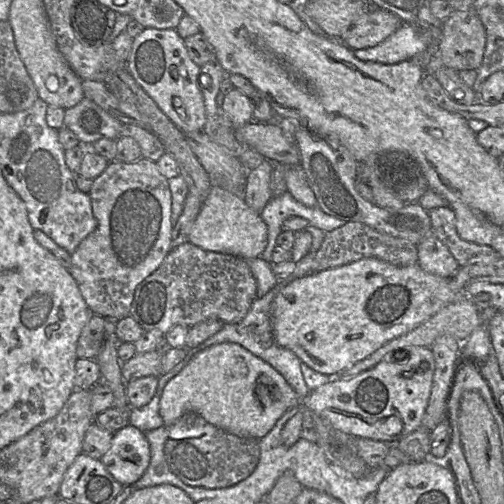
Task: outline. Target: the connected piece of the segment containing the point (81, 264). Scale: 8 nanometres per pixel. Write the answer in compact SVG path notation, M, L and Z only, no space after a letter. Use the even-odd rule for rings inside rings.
M141 158L133 163L111 161L95 179L88 193L92 212L97 220L96 230L83 239L71 254L70 275L77 283L86 305L93 314L106 320L118 321L130 316L130 307L137 286L162 264L171 251L173 224L172 195L156 162Z

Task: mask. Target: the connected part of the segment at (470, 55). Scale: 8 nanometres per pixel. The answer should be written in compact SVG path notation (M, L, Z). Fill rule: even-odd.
M471 7L453 11L443 21L438 54L444 66L457 70L477 70L486 48L486 31L477 13Z

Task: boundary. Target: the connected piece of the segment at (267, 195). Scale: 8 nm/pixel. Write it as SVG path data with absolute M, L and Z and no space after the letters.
M264 159L257 168L247 173L244 200L257 213L260 213L272 198L270 181L274 165L268 159Z

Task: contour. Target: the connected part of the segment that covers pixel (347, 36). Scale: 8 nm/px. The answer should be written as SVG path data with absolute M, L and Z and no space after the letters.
M372 8L355 22L341 37L341 41L352 50L374 47L392 35L402 24L396 14Z

